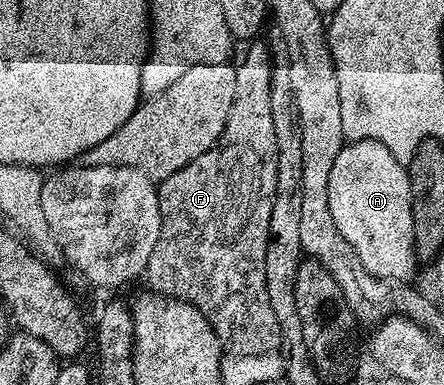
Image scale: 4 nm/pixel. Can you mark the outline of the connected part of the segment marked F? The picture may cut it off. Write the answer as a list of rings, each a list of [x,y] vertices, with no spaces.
[[[257,39],[247,46],[244,53],[244,62],[235,66],[236,87],[234,91],[234,103],[230,107],[230,115],[226,119],[224,133],[217,144],[210,151],[198,155],[186,167],[174,171],[164,181],[159,182],[160,214],[162,215],[162,227],[158,231],[158,243],[154,243],[154,251],[148,260],[146,278],[147,288],[153,293],[165,297],[177,297],[180,301],[188,301],[211,323],[212,329],[218,335],[221,346],[227,347],[232,353],[242,355],[262,355],[263,353],[276,353],[280,347],[280,324],[274,319],[274,307],[270,307],[270,295],[266,295],[266,243],[270,235],[270,211],[274,208],[274,197],[278,187],[278,159],[276,151],[276,136],[274,135],[274,119],[270,111],[270,79],[272,78],[272,54],[267,44]]]

